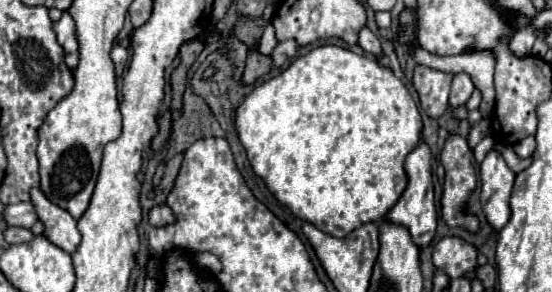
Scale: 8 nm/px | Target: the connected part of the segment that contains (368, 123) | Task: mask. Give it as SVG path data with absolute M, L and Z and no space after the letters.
M321 45L317 49L311 49L307 55L295 59L279 75L255 85L253 91L249 95L245 95L243 101L239 103L239 107L235 109L235 127L237 127L237 137L239 137L241 145L245 147L245 153L251 163L253 173L265 181L265 185L273 193L273 197L281 205L289 207L295 217L313 223L317 229L321 229L333 237L345 237L365 223L383 221L385 213L397 203L397 199L401 197L401 193L407 187L407 175L403 169L403 161L405 161L407 153L411 153L419 145L423 125L421 125L421 115L419 115L415 101L411 99L405 85L391 73L391 69L379 65L375 61L375 57L371 57L371 55L357 55L339 45Z

